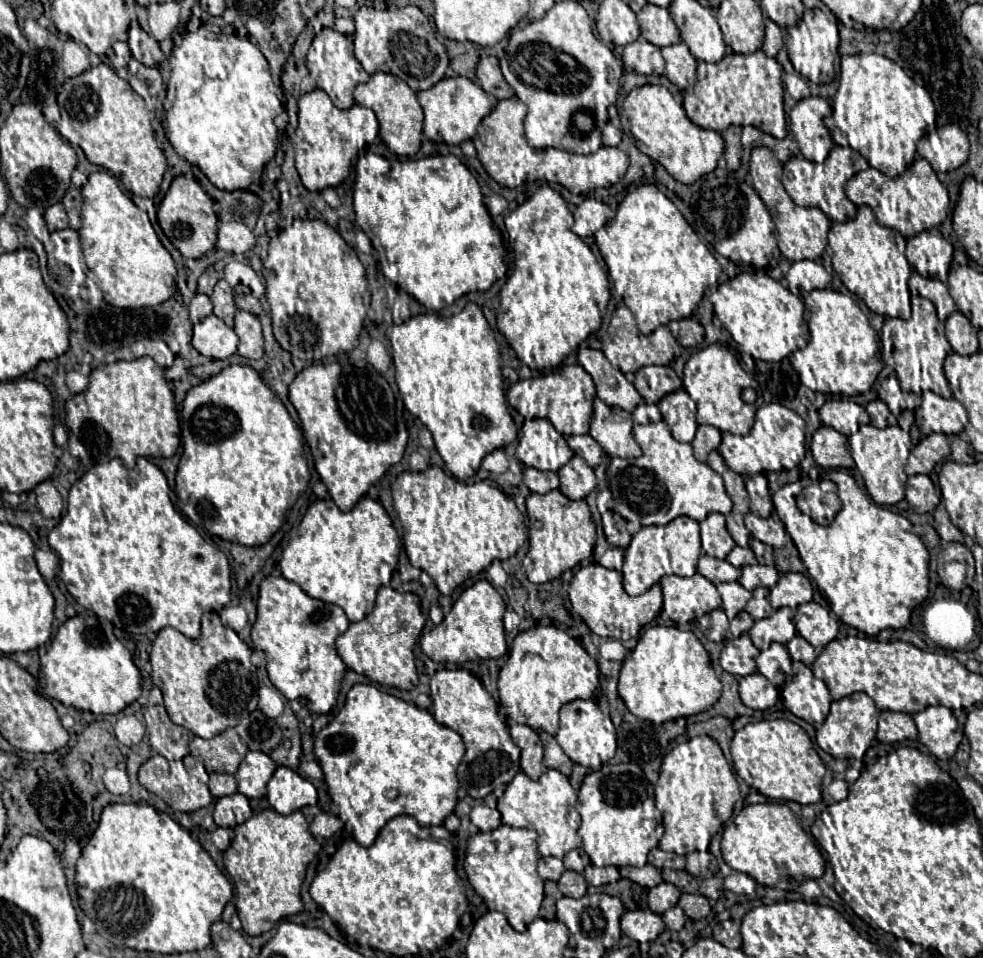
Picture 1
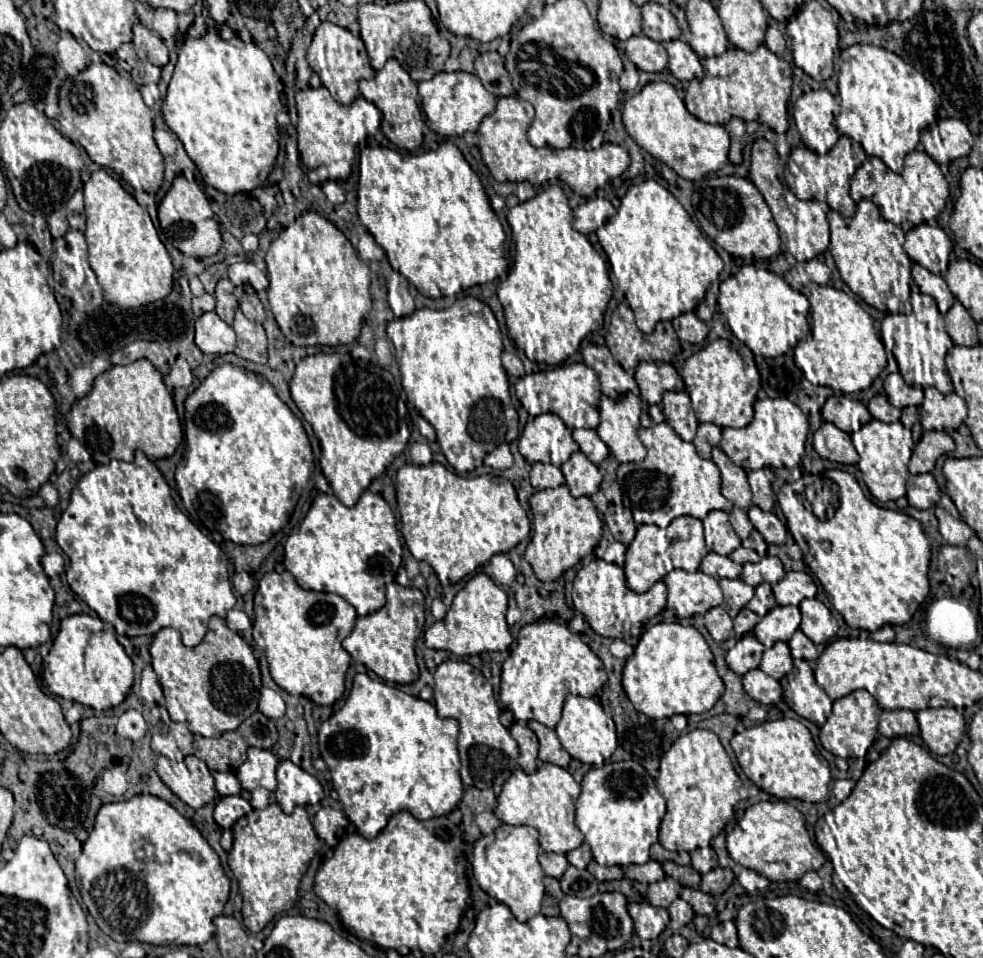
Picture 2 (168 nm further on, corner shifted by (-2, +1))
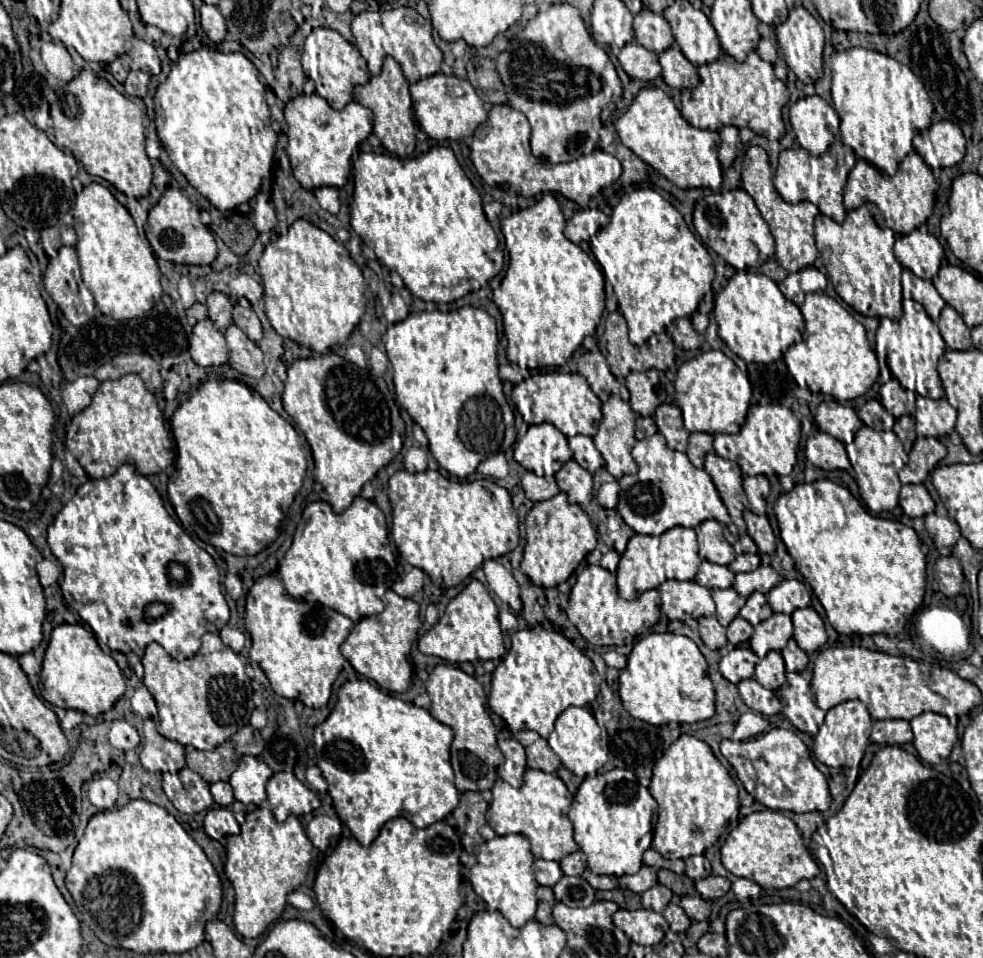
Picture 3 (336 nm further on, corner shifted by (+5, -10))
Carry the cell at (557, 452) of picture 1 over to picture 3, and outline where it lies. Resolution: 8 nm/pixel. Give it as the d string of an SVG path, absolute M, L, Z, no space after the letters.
M551 424L529 426L527 434L515 444L515 460L537 476L559 472L559 468L571 458L573 452L567 446L567 436Z

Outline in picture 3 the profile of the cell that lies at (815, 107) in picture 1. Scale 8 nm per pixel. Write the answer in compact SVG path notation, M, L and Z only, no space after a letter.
M821 96L797 100L789 108L789 120L797 142L809 154L823 154L839 132L839 116Z

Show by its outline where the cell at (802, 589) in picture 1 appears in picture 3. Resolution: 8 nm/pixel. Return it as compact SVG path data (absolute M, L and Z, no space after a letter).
M783 580L767 594L767 602L773 608L773 612L783 612L783 614L791 614L797 608L809 606L809 600L811 594L799 580Z

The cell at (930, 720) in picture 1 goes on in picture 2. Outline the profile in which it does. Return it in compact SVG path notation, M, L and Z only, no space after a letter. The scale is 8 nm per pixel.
M952 707L918 711L916 719L920 723L922 741L936 755L952 753L958 747L964 731L966 731L964 717Z

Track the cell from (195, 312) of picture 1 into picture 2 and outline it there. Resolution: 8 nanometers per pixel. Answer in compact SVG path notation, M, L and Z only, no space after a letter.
M204 293L200 297L194 297L192 299L192 311L194 311L194 317L202 317L204 313L208 311L214 311L214 297L210 293Z

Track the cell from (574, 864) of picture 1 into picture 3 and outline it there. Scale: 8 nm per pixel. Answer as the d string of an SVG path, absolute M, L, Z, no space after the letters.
M581 850L569 854L561 860L561 870L565 876L581 876L585 872L585 868L587 868L587 856Z

